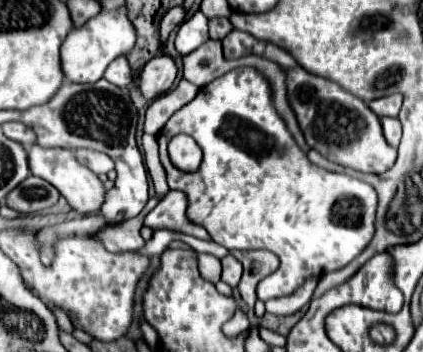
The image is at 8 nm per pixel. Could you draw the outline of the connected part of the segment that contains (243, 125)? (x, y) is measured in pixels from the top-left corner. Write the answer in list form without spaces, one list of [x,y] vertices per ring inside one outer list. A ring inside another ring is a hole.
[[[255,68],[231,70],[203,86],[191,104],[185,104],[175,116],[171,116],[167,126],[163,126],[163,132],[159,132],[157,142],[161,164],[167,172],[167,184],[171,190],[179,190],[187,196],[187,218],[191,222],[203,226],[209,236],[227,250],[263,248],[279,256],[281,266],[257,286],[257,298],[263,302],[291,294],[307,276],[321,276],[343,268],[375,234],[375,190],[361,180],[347,174],[327,172],[307,160],[305,152],[299,150],[285,122],[273,108],[269,82]],[[177,134],[189,134],[203,150],[203,160],[197,172],[183,172],[171,164],[167,144]]]

